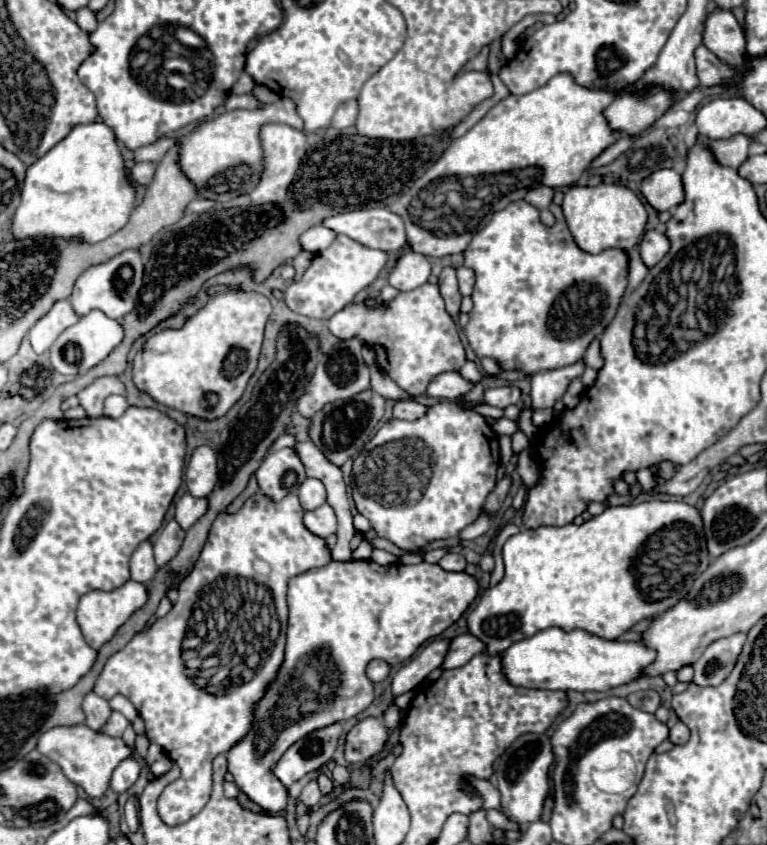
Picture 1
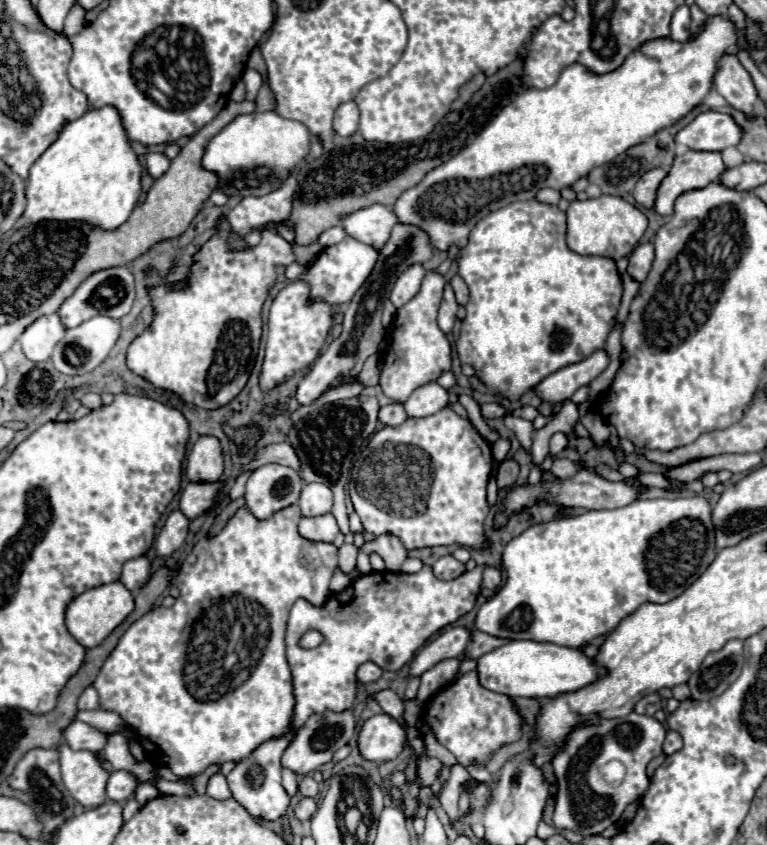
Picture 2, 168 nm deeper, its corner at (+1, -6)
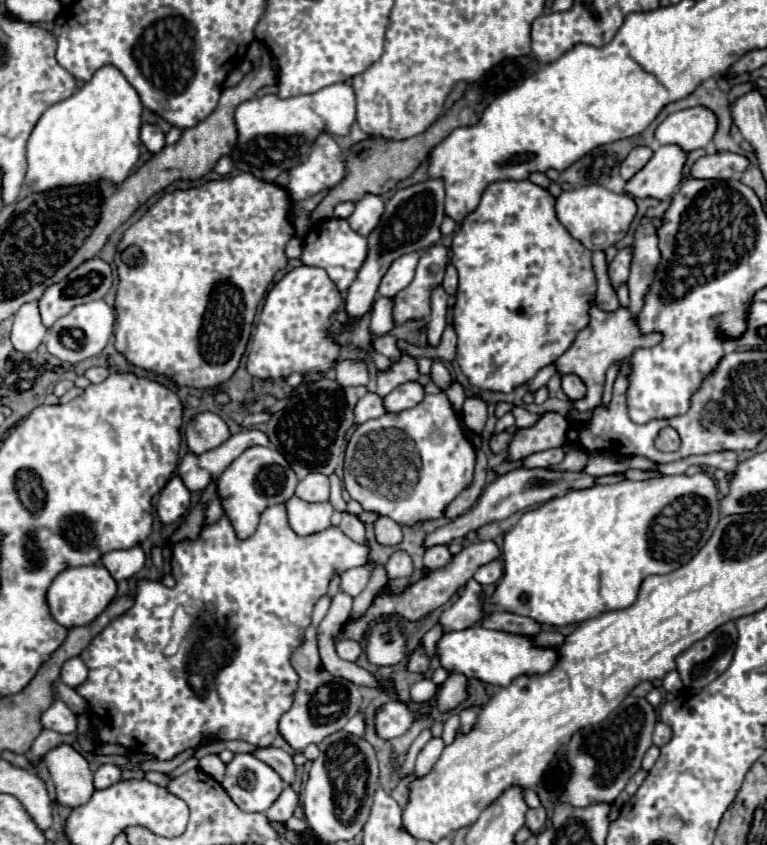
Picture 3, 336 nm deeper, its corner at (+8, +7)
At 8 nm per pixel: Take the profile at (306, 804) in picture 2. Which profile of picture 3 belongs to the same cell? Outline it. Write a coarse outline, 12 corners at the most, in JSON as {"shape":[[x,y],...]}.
{"shape":[[289,785],[269,807],[267,819],[285,823],[299,805]]}

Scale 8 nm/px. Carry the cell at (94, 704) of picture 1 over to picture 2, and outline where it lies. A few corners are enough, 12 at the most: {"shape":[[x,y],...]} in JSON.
{"shape":[[94,686],[84,688],[78,710],[96,710],[98,694]]}

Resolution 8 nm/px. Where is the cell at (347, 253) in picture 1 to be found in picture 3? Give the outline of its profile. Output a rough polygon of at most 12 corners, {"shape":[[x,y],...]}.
{"shape":[[345,219],[313,223],[301,261],[347,291],[367,239]]}

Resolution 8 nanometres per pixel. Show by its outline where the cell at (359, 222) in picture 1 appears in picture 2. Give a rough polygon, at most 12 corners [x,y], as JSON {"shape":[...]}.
{"shape":[[372,204],[346,216],[352,238],[380,250],[398,218]]}

